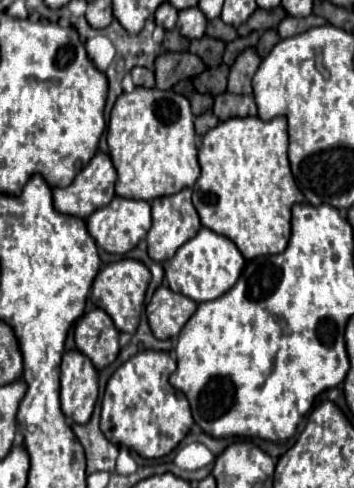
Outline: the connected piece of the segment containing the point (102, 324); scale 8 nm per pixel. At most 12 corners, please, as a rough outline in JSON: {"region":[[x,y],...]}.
{"region":[[92,309],[78,319],[76,347],[96,369],[118,357],[118,329]]}

